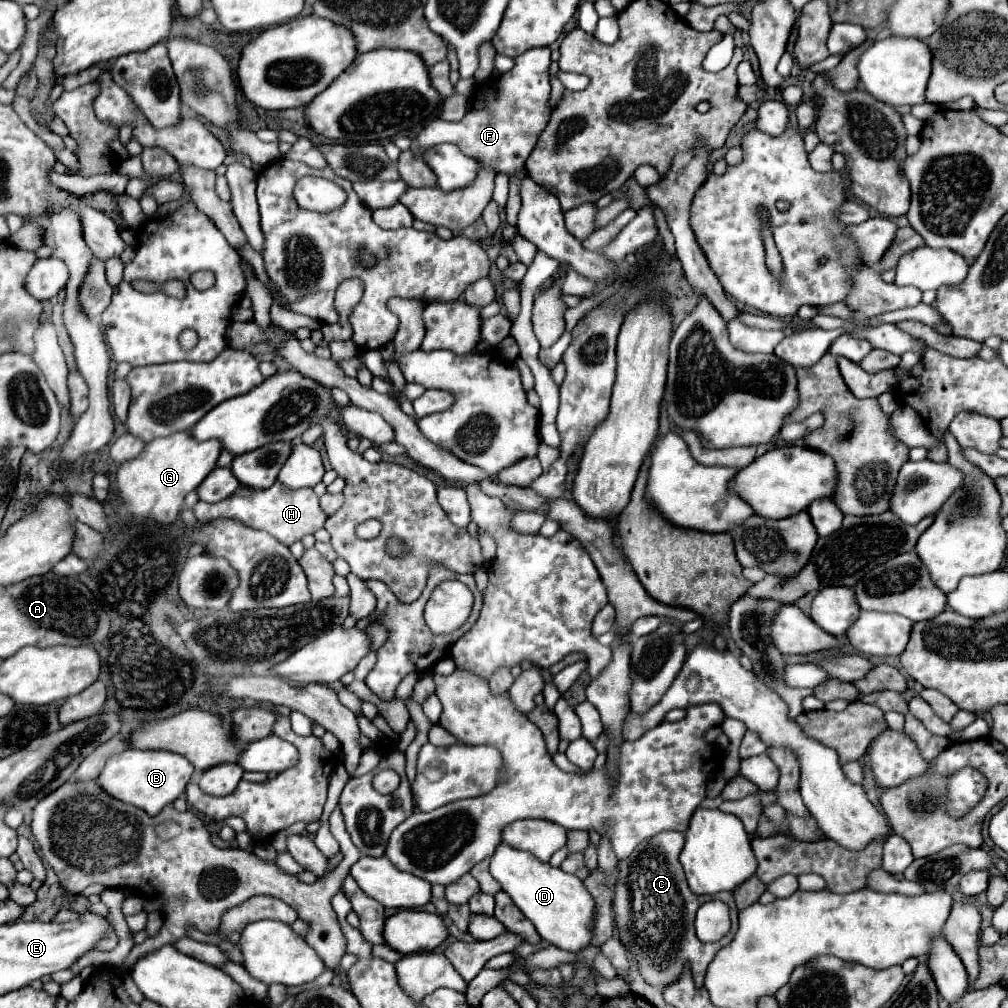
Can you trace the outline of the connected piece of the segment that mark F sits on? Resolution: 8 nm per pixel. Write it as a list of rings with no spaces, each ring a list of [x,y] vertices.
[[[531,48],[529,52],[517,56],[515,68],[511,72],[481,86],[481,92],[485,92],[487,100],[485,108],[469,110],[461,122],[427,122],[427,126],[415,138],[415,146],[425,150],[443,142],[451,142],[457,144],[463,154],[481,160],[487,168],[513,176],[515,170],[523,168],[551,116],[551,108],[547,106],[551,92],[549,64],[549,48]]]

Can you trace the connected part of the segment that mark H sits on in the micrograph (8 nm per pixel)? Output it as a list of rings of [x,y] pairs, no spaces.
[[[279,480],[267,490],[245,488],[241,484],[237,488],[237,492],[233,492],[229,498],[217,502],[217,504],[205,504],[205,502],[199,500],[195,504],[193,512],[195,512],[195,518],[199,522],[209,522],[209,520],[215,520],[215,518],[241,520],[243,524],[249,524],[251,528],[269,532],[281,544],[287,544],[287,546],[301,540],[305,534],[315,534],[317,530],[321,530],[325,526],[325,520],[327,520],[327,514],[319,508],[319,498],[315,496],[315,492],[311,488],[291,490],[285,484],[281,484]]]

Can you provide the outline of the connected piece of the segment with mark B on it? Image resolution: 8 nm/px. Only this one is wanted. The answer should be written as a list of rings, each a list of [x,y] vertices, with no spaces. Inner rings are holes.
[[[133,748],[133,750],[125,750],[125,752],[109,758],[109,762],[105,764],[97,782],[113,798],[117,798],[125,804],[143,808],[149,816],[157,816],[167,804],[175,802],[181,796],[181,792],[185,790],[187,782],[193,776],[193,772],[195,772],[193,764],[175,752],[135,750]]]

